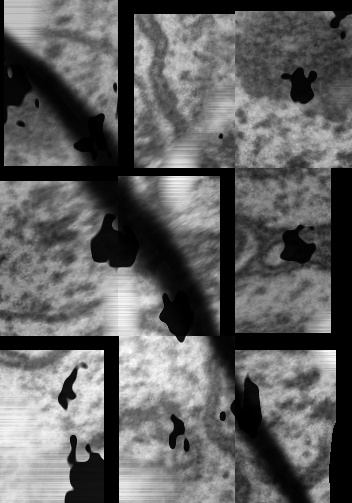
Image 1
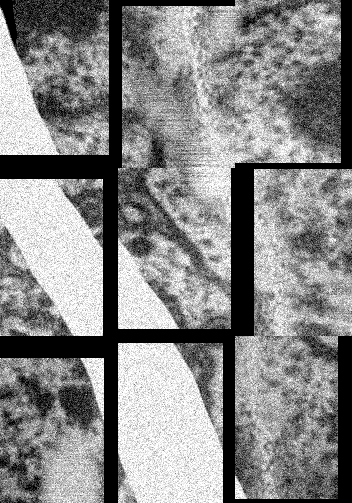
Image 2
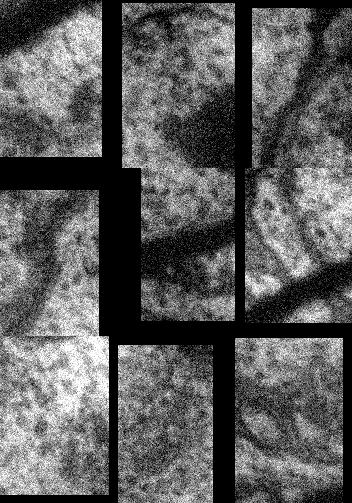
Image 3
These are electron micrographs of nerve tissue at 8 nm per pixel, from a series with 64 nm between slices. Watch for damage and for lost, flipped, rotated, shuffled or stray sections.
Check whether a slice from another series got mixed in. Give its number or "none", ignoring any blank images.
none

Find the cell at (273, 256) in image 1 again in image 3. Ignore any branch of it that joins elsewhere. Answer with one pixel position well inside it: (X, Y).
(260, 424)

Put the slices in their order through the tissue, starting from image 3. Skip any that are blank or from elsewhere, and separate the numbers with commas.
3, 2, 1

